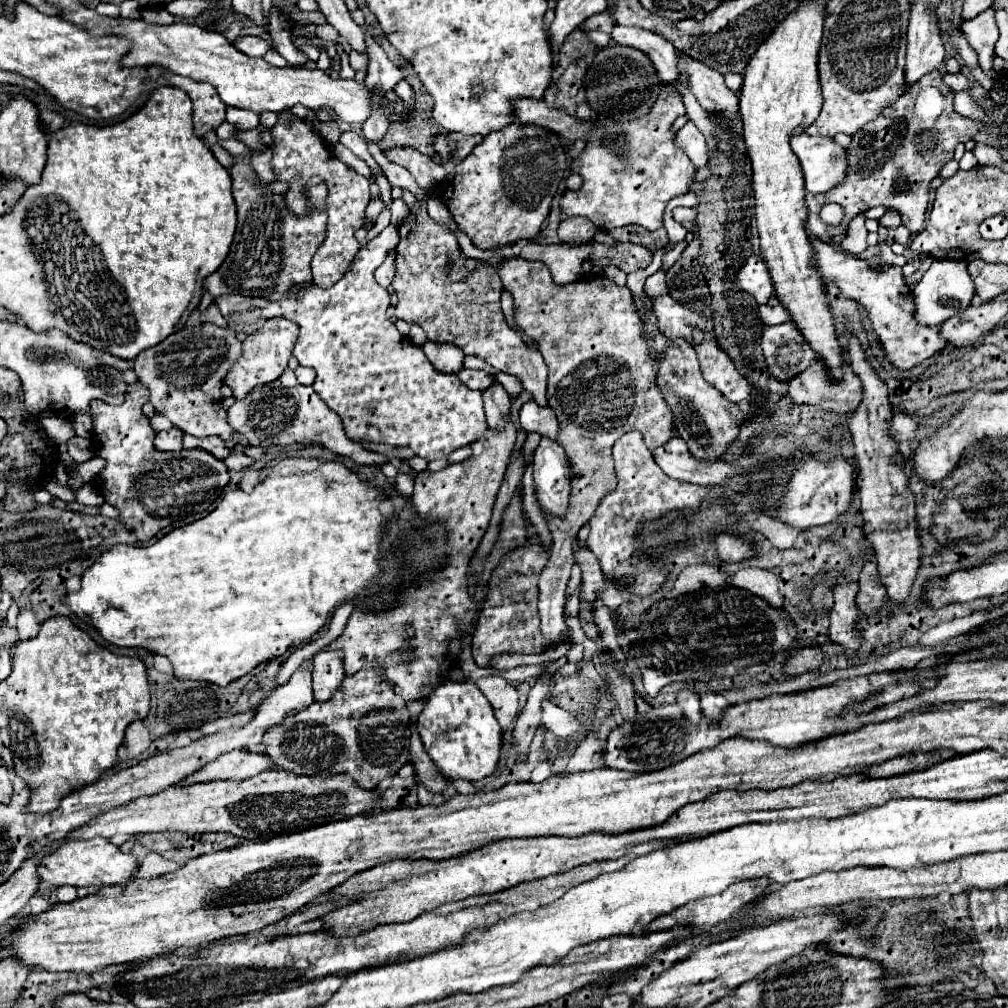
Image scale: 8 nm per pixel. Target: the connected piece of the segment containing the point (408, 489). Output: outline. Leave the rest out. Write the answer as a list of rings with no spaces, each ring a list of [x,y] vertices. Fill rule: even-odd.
[[[402,463],[402,469],[400,469],[400,473],[398,473],[398,479],[396,479],[396,489],[398,489],[398,493],[402,495],[402,497],[410,497],[412,495],[412,485],[414,485],[414,481],[412,481],[412,477],[408,475],[408,463]]]

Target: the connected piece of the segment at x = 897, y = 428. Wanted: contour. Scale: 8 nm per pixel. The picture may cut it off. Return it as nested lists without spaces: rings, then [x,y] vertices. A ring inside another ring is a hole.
[[[894,413],[890,421],[890,435],[896,441],[914,441],[918,431],[918,421],[908,417],[906,413]]]

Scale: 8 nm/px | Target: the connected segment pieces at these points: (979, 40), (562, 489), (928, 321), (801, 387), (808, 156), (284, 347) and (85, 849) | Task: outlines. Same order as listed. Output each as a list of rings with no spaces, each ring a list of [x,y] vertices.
[[[994,7],[982,11],[978,17],[964,21],[962,33],[966,35],[972,49],[978,53],[982,69],[992,69],[994,45],[998,41],[998,25],[994,21]]]
[[[542,437],[534,453],[532,467],[534,467],[536,497],[540,505],[548,513],[564,517],[570,497],[570,469],[564,449],[556,441]]]
[[[952,259],[932,261],[930,269],[924,273],[922,281],[914,289],[914,303],[916,303],[914,317],[920,325],[940,325],[970,305],[974,297],[974,283],[972,277],[968,275],[966,265],[968,265],[966,261],[952,261]]]
[[[814,359],[804,373],[788,383],[790,399],[834,413],[852,413],[858,407],[858,401],[862,401],[862,383],[858,381],[858,375],[854,375],[850,365],[844,363],[842,371],[844,379],[832,385],[824,363],[820,359]]]
[[[792,137],[792,151],[798,155],[806,179],[806,191],[826,193],[838,187],[848,173],[846,149],[830,137]]]
[[[272,317],[258,331],[248,335],[248,339],[242,343],[244,345],[242,357],[234,363],[234,369],[224,379],[224,383],[234,391],[234,397],[246,399],[254,387],[276,381],[288,367],[288,359],[292,357],[296,341],[298,341],[298,325],[294,325],[294,321],[286,321],[284,317]]]
[[[96,837],[90,841],[60,841],[56,849],[42,857],[38,867],[38,875],[48,885],[72,885],[72,887],[88,887],[88,885],[126,885],[138,873],[138,859],[132,853],[122,853],[110,839]]]

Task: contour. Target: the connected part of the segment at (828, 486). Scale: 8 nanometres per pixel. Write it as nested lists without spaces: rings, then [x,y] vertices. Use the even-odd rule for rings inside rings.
[[[810,457],[808,461],[798,461],[794,475],[786,487],[782,505],[776,511],[776,517],[800,531],[832,523],[844,511],[848,511],[852,503],[854,485],[856,483],[852,479],[852,465],[844,457],[834,457],[830,463],[824,463],[816,457]]]

